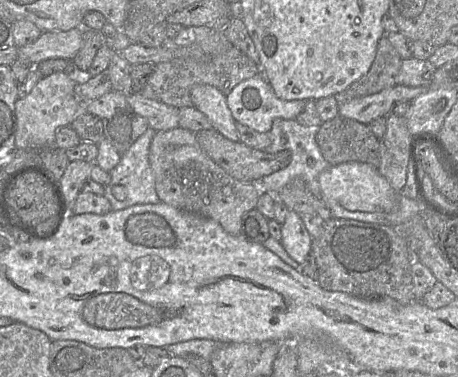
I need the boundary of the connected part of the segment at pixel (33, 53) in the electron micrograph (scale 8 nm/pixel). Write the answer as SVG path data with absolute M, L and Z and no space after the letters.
M81 28L67 31L43 31L34 42L18 48L18 58L38 64L50 58L73 60L82 44Z

